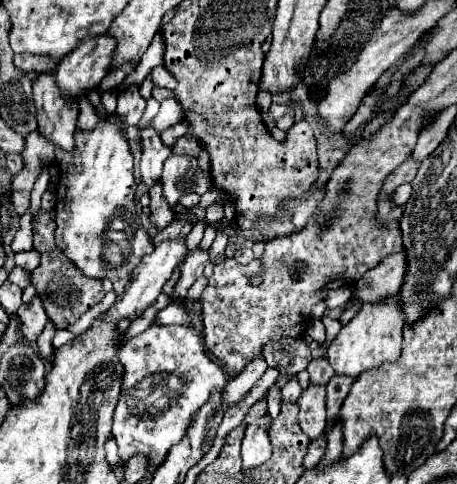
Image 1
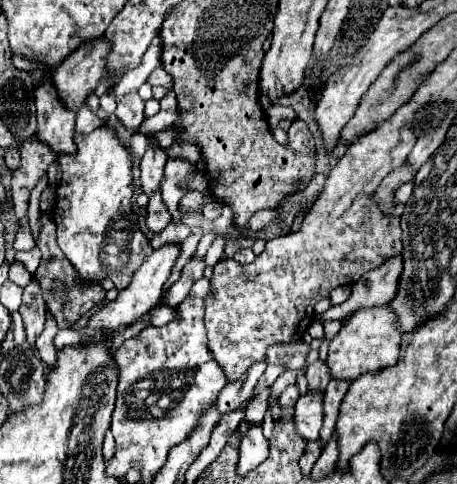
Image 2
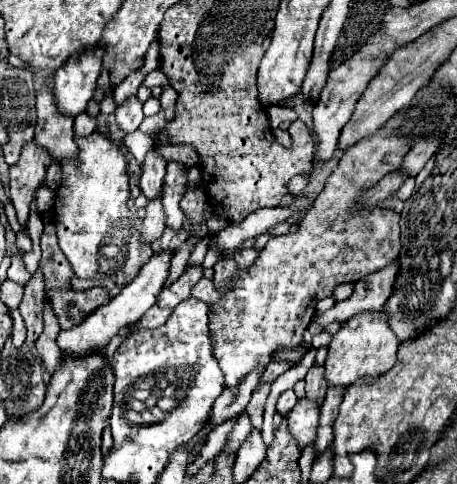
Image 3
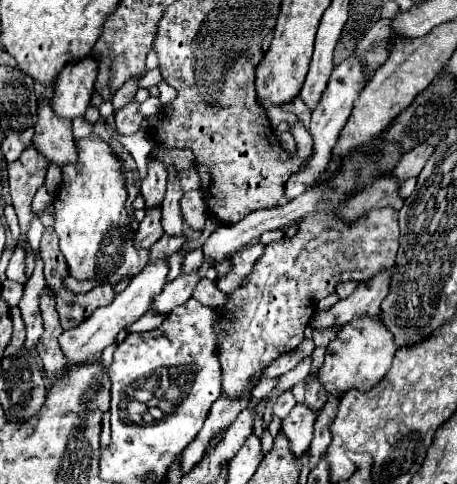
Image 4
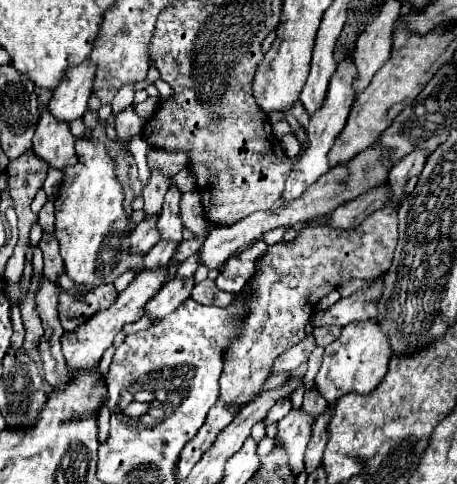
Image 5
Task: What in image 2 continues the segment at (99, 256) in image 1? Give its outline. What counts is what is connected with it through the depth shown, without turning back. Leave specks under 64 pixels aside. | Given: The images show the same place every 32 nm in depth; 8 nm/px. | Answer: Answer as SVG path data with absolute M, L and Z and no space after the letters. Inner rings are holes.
M100 126L90 134L76 134L74 142L78 148L76 154L58 154L58 164L64 172L56 190L54 206L58 246L84 280L110 278L120 292L124 284L128 284L134 276L134 270L144 262L144 256L154 252L150 240L140 228L140 214L132 206L132 156L128 152L128 146L116 136L116 130L112 126Z

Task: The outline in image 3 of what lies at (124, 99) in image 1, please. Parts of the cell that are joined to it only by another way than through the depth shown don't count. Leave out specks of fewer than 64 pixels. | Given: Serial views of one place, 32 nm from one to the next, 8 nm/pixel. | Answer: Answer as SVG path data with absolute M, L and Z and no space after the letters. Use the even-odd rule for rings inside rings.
M130 96L126 102L122 102L118 108L116 108L116 120L118 120L118 126L130 134L130 132L136 132L140 122L142 122L144 114L142 114L142 102L138 100L138 96Z

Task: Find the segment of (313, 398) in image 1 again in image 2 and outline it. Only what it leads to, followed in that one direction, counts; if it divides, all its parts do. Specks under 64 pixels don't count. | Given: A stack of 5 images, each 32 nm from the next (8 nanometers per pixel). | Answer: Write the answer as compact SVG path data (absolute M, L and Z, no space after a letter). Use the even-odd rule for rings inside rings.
M308 390L296 402L294 426L296 426L296 432L300 432L300 436L306 442L320 438L320 428L322 428L322 420L324 420L324 408L322 408L324 402L322 400L324 400L322 390Z

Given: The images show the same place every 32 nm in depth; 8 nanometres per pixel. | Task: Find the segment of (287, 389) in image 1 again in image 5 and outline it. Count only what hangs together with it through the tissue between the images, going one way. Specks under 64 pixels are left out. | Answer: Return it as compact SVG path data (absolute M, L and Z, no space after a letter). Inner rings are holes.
M288 395L280 400L280 402L276 402L276 404L270 408L268 416L264 418L264 424L266 424L266 426L270 426L270 424L274 424L274 422L282 420L290 410L292 410L292 402L290 401L290 395Z

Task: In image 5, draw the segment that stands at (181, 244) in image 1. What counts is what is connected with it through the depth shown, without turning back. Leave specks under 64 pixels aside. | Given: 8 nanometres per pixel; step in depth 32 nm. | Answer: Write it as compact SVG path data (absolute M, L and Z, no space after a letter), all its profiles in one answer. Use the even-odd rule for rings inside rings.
M160 266L160 268L154 268L154 270L142 270L140 274L136 274L132 284L128 284L128 288L118 294L116 302L110 308L98 310L92 318L88 318L78 328L74 328L70 332L64 332L64 336L60 338L60 344L62 344L62 352L64 352L64 358L66 358L66 364L68 364L68 368L72 372L98 366L102 352L108 346L112 346L114 336L122 330L122 326L130 324L130 322L136 322L144 314L144 304L148 304L152 300L152 296L162 288L164 278L166 278L166 270L168 270L166 266Z

